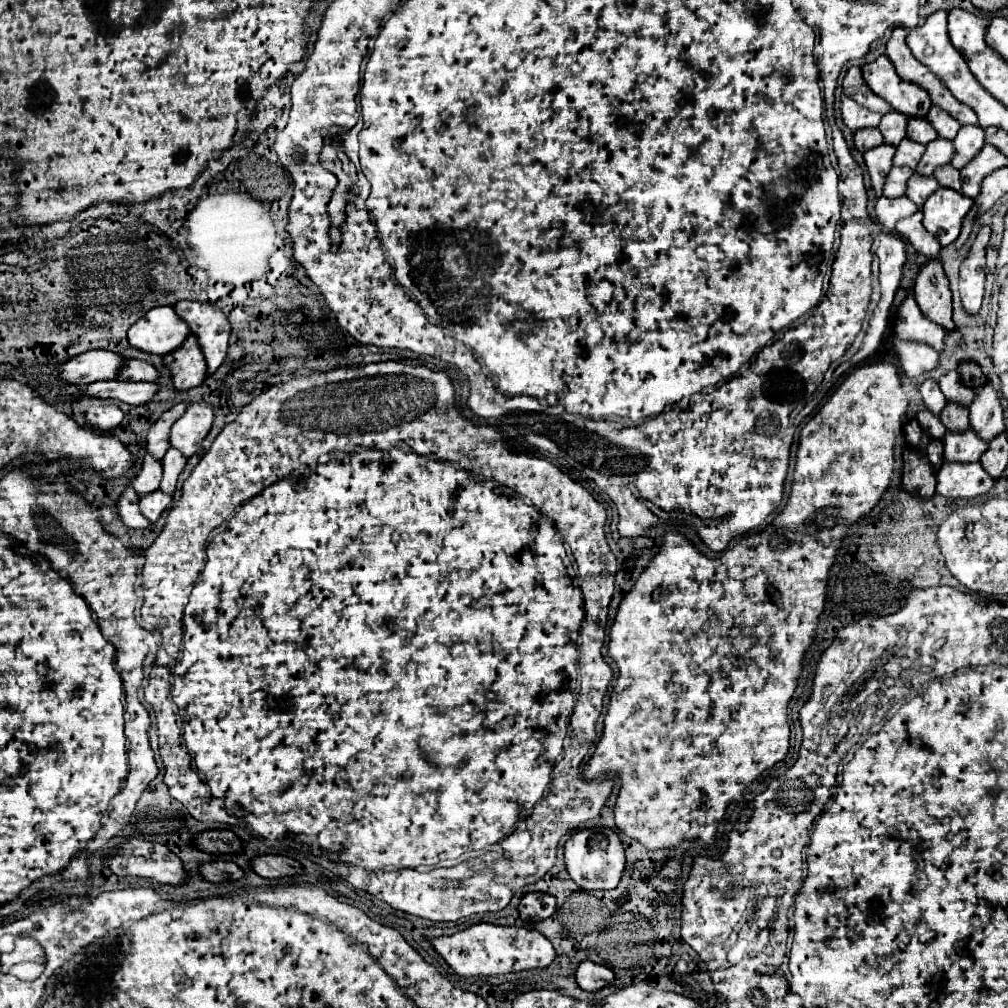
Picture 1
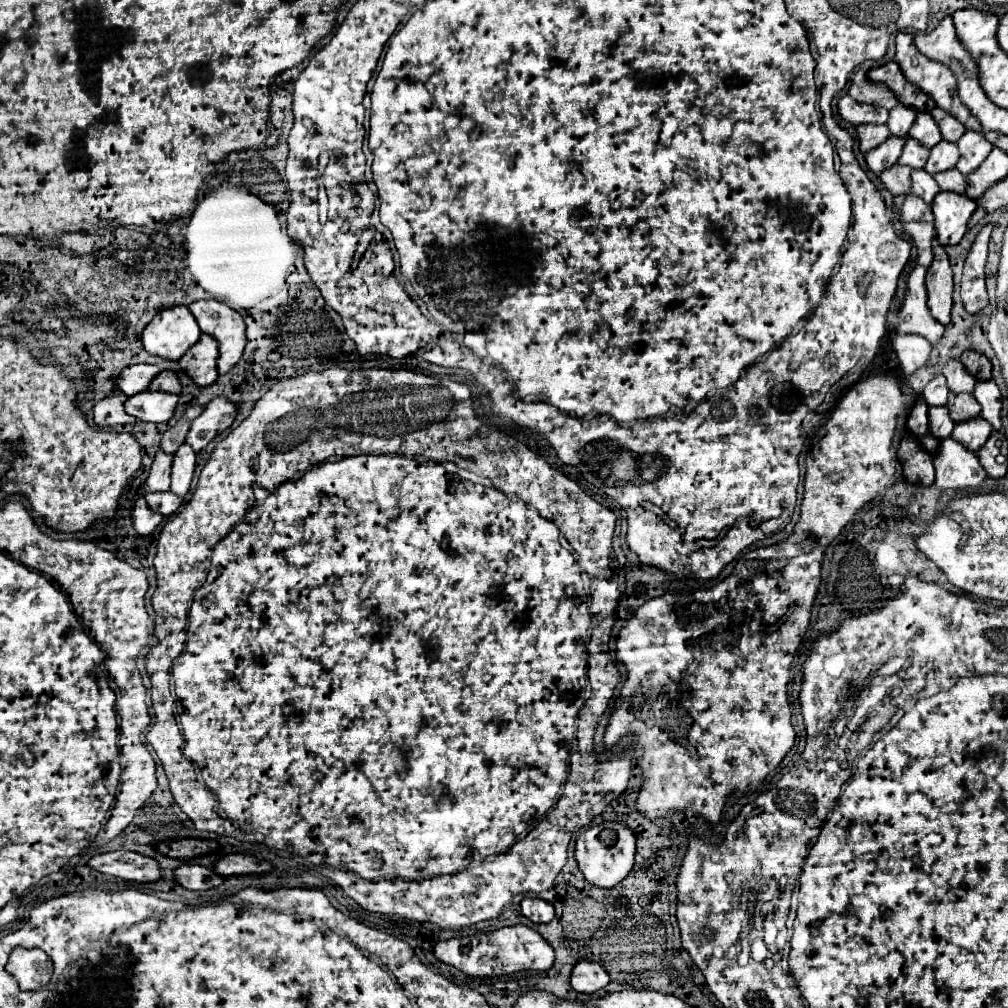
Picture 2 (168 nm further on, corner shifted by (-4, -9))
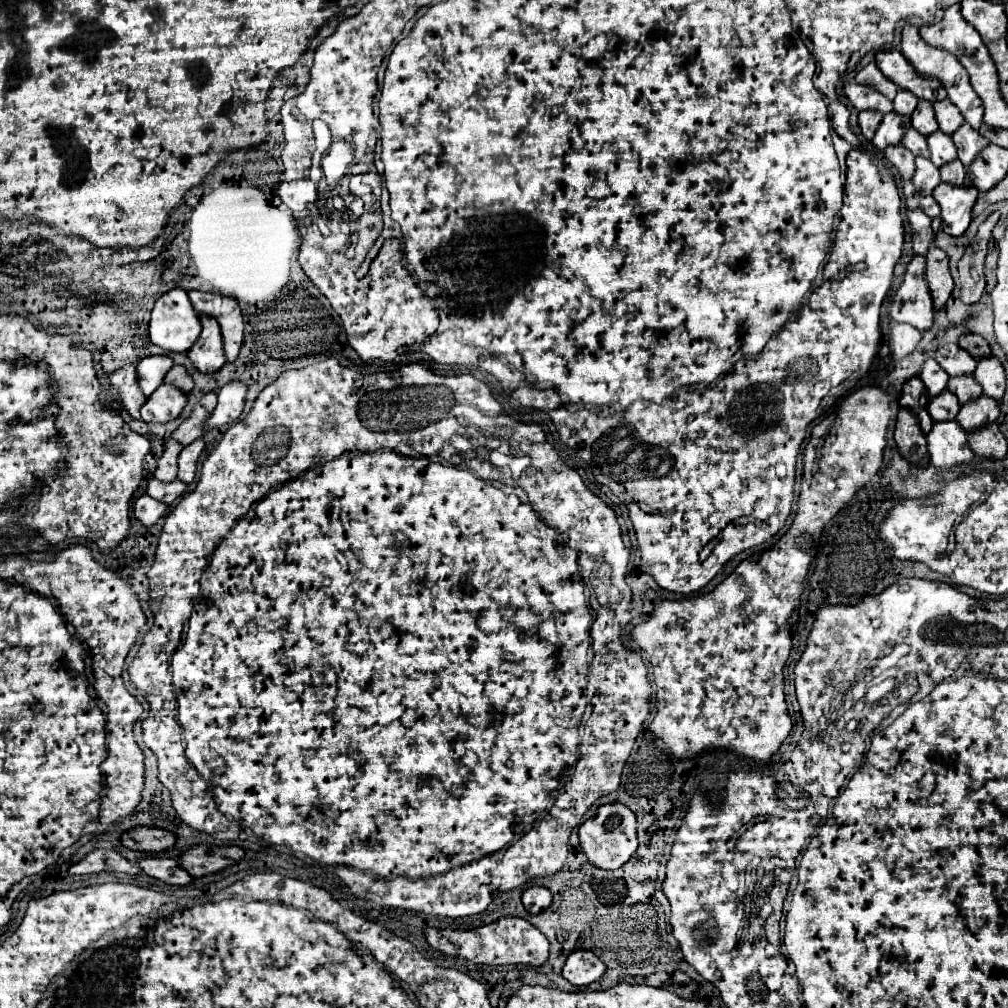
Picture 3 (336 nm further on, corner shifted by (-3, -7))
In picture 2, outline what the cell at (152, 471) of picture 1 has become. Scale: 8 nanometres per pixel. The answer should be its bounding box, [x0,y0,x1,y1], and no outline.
[147,450,173,490]

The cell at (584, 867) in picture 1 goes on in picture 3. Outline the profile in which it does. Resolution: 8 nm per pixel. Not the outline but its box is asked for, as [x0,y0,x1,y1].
[578,804,638,870]

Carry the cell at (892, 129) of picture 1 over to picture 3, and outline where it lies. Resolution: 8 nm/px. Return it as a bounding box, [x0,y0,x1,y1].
[894,90,918,116]

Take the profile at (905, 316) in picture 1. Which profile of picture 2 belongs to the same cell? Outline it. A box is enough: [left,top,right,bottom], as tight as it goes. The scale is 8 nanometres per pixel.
[897,266,945,344]

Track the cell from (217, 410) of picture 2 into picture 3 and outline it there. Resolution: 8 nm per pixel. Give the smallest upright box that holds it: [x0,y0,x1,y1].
[202,380,246,430]

